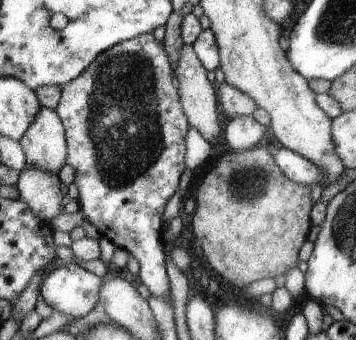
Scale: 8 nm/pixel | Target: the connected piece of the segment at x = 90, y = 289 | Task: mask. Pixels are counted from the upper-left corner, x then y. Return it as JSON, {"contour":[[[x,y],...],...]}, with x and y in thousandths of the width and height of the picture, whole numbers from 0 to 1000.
{"contour":[[[183,774],[146,794],[121,835],[121,871],[152,912],[211,935],[278,903],[289,826],[219,774]]]}

